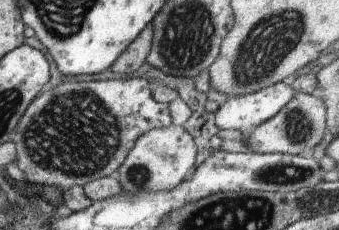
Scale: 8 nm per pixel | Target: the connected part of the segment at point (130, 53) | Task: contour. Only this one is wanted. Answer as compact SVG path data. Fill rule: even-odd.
M148 23L115 58L109 66L112 72L134 72L145 62L146 55L150 50L153 33L152 23Z

